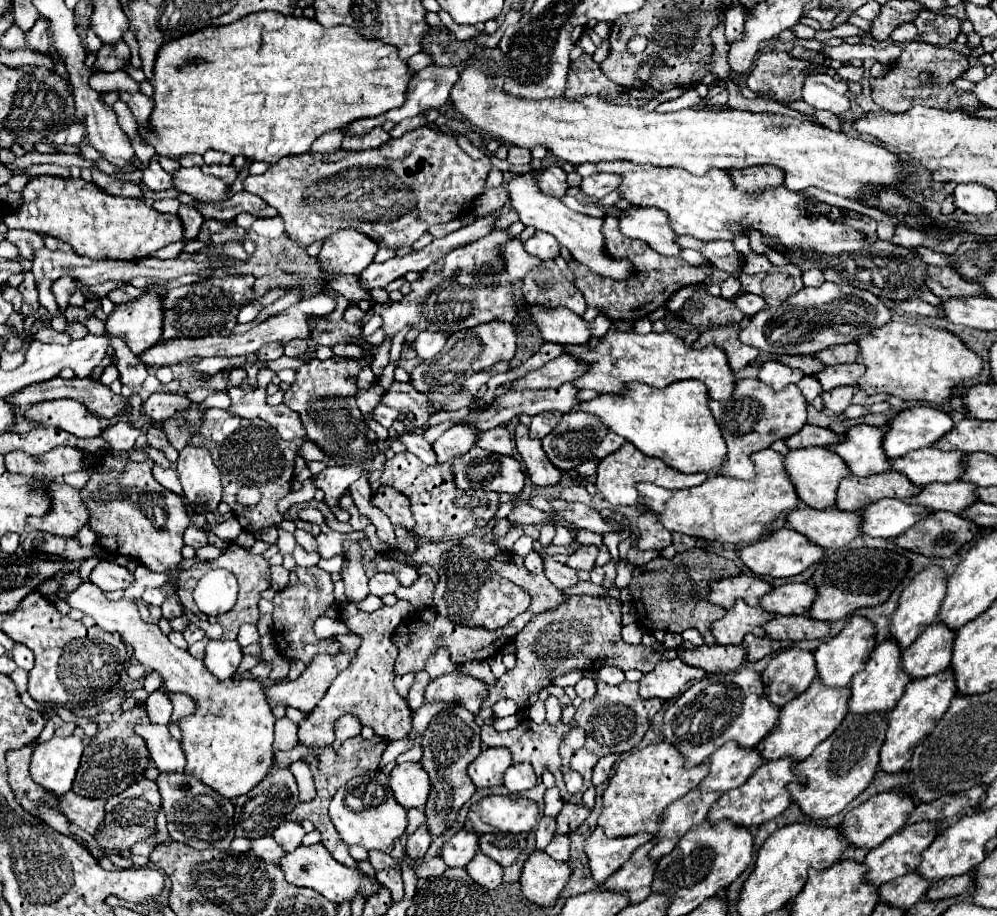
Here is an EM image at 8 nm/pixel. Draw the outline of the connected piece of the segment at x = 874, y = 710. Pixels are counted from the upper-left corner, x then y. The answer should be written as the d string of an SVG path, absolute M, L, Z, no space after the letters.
M885 640L871 652L865 670L853 676L851 698L847 708L851 714L887 714L901 698L907 682L909 682L909 676L903 672L903 666L901 666L901 650L893 640Z

